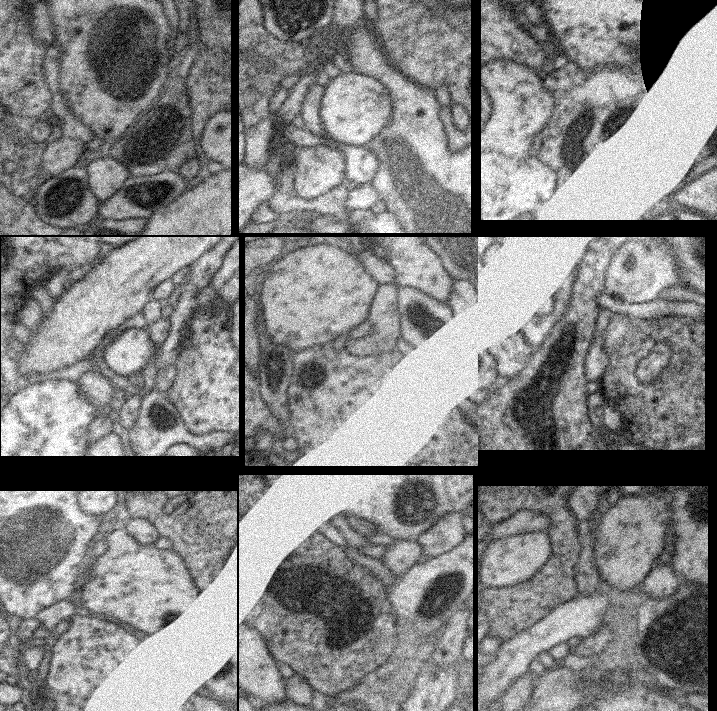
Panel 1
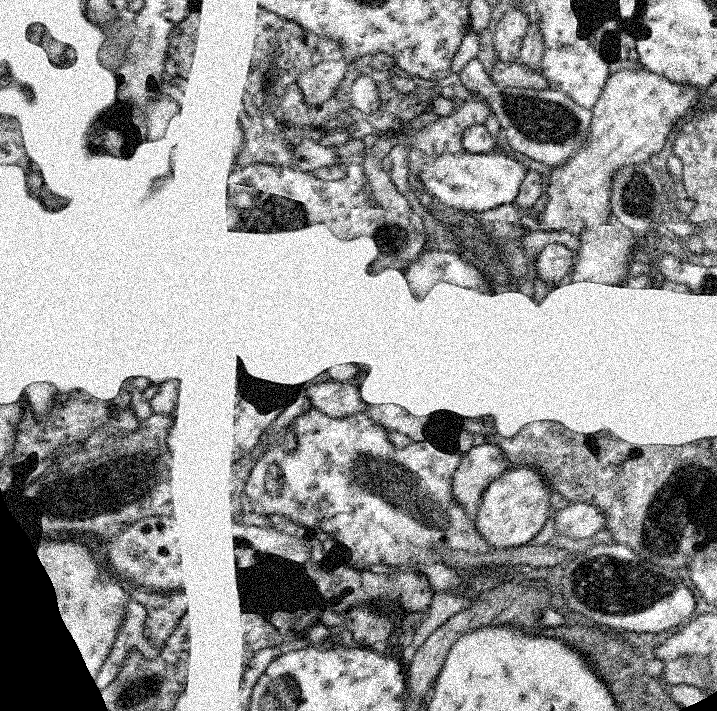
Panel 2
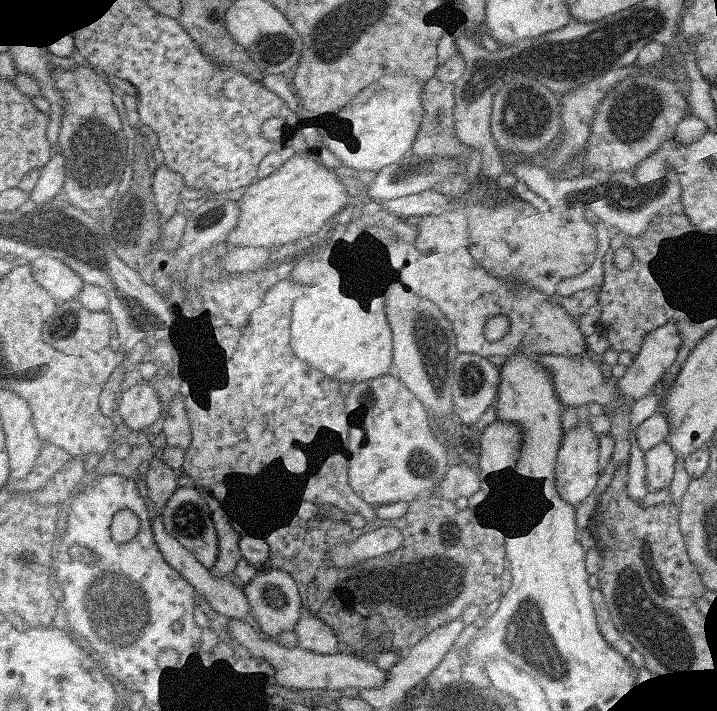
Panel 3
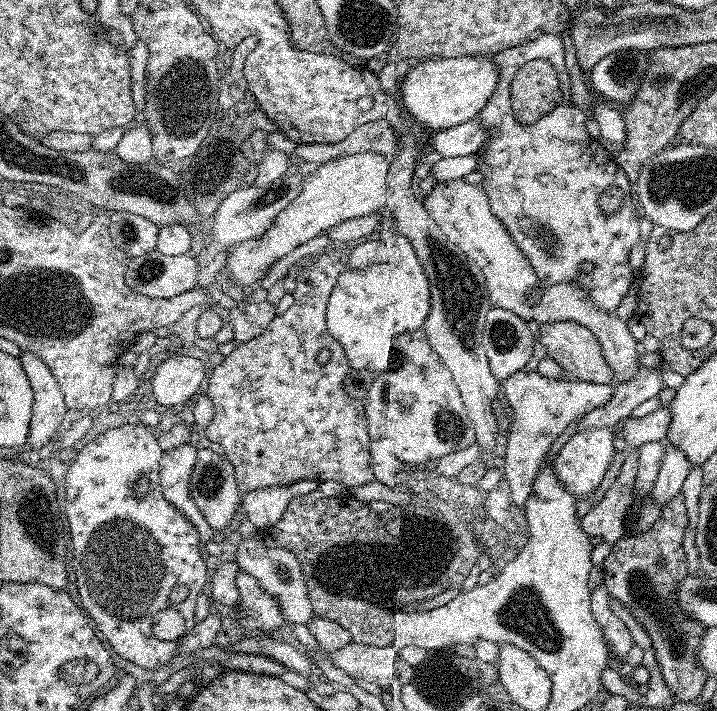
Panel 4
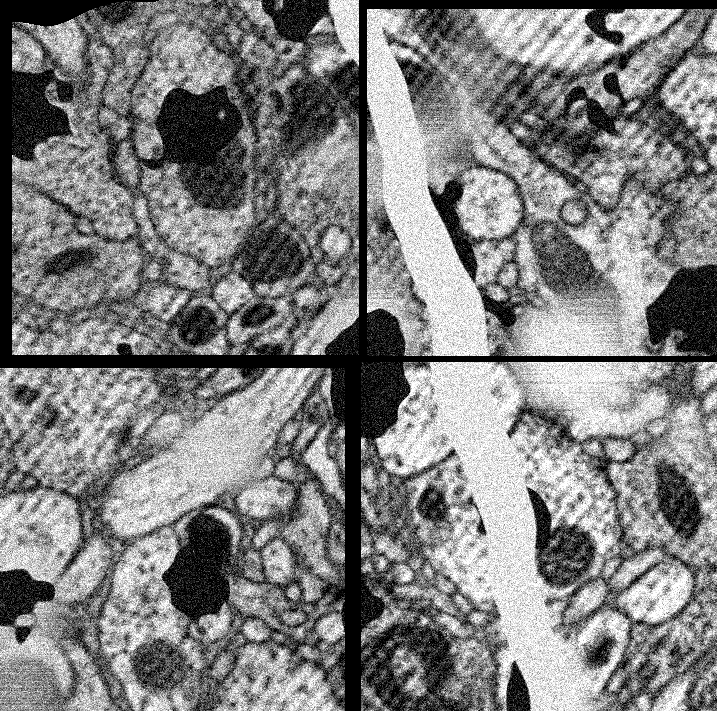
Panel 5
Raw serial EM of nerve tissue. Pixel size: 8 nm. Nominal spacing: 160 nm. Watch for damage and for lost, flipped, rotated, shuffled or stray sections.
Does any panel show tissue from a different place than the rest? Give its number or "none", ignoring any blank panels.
none

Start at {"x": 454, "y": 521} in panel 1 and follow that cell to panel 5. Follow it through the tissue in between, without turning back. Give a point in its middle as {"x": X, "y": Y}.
{"x": 588, "y": 598}

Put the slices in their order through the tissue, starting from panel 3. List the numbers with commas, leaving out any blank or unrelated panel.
3, 4, 1, 5, 2

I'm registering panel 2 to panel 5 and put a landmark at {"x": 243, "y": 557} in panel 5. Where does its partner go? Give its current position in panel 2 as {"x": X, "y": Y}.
{"x": 502, "y": 121}

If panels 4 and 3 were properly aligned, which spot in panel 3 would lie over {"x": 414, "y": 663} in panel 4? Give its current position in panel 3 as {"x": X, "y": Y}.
{"x": 417, "y": 705}

